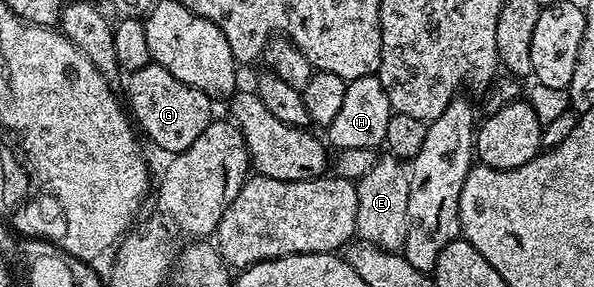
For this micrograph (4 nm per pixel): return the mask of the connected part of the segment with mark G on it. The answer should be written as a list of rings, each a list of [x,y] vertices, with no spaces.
[[[150,61],[143,65],[143,69],[128,72],[126,79],[129,80],[125,83],[123,99],[128,114],[139,128],[140,134],[146,140],[149,138],[161,151],[176,153],[187,149],[187,145],[192,145],[202,135],[203,129],[214,122],[215,103],[210,95],[179,81],[179,77],[171,77],[163,65]]]

